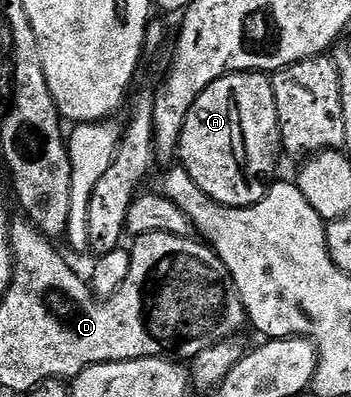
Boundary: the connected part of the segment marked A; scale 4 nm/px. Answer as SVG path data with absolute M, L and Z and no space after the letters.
M257 72L225 74L220 80L208 84L192 104L178 141L177 157L188 176L196 180L200 192L207 194L213 202L225 206L254 206L264 197L268 187L254 182L254 190L250 190L250 186L246 186L246 174L242 174L242 166L238 166L242 158L234 158L238 150L234 150L230 142L242 142L242 138L238 138L238 122L242 122L238 110L242 110L242 106L238 106L234 98L258 98L258 142L281 143L270 78Z

